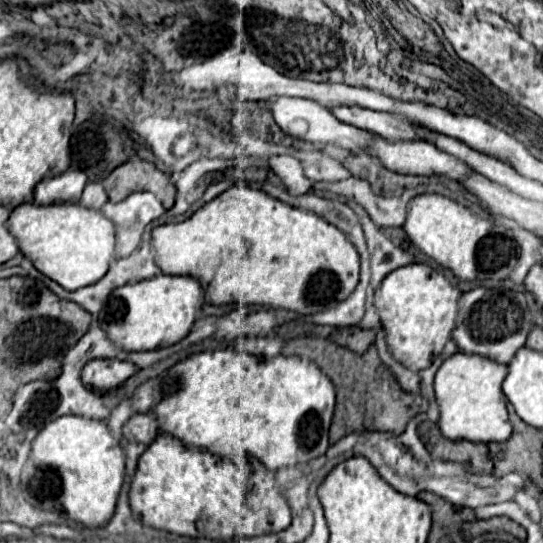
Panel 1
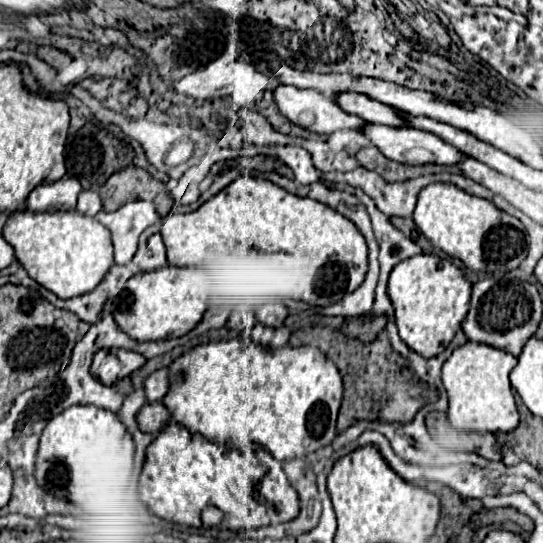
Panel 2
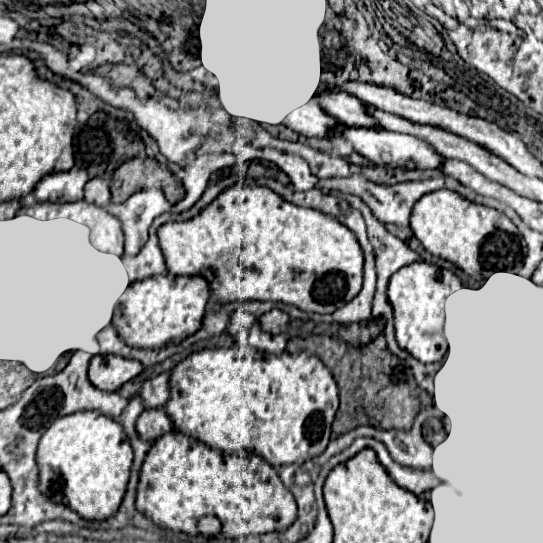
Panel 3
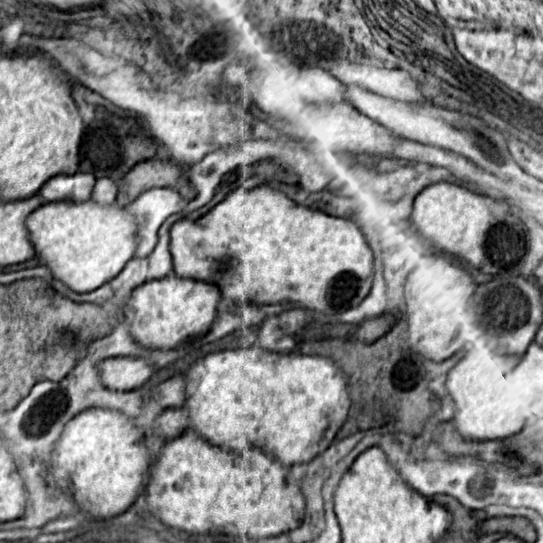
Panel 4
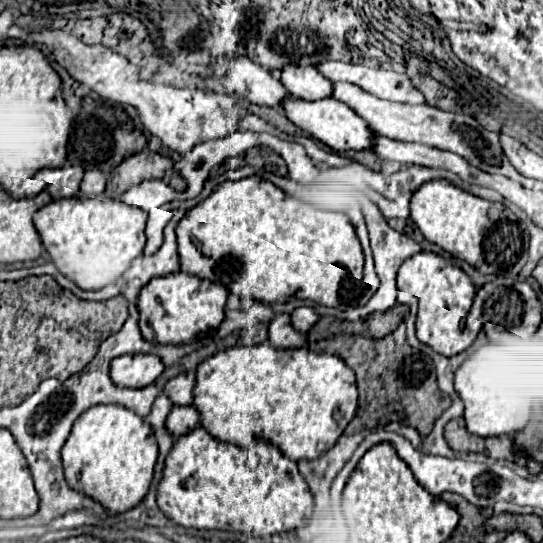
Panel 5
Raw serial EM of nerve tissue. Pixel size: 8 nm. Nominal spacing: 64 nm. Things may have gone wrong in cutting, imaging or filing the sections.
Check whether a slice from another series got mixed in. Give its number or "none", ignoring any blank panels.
none

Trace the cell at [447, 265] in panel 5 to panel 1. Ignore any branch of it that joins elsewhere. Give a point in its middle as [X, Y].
[419, 308]

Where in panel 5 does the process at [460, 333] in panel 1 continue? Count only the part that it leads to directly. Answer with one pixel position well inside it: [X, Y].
[505, 312]

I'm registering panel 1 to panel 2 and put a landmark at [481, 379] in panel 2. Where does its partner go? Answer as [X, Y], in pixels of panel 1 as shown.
[475, 388]

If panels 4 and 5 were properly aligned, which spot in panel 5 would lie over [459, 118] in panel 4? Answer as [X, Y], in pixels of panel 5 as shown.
[454, 119]

